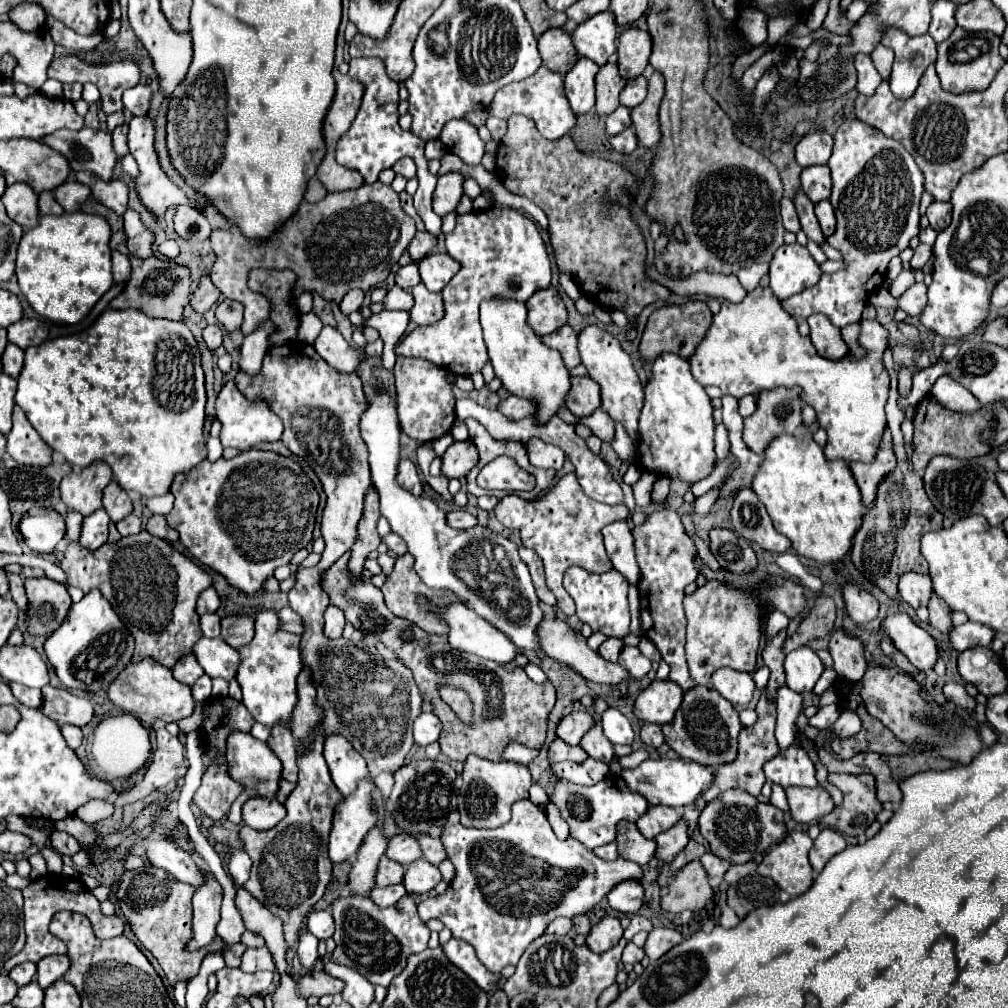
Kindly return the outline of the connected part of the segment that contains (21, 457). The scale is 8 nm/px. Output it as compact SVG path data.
M14 406L12 412L12 430L8 434L8 454L18 464L28 466L48 466L52 462L52 450L38 436L38 432L30 426L20 406Z

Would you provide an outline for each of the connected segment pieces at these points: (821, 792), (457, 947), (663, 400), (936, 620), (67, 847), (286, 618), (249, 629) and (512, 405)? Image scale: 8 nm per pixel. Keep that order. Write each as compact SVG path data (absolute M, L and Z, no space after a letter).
M820 786L816 788L788 788L786 790L790 814L796 822L814 822L824 814L830 814L834 804L828 800L828 792Z
M450 938L444 946L442 946L444 954L448 956L448 960L454 962L454 966L458 966L464 974L468 974L482 990L486 992L492 992L496 990L494 988L494 982L496 982L496 974L488 972L484 968L484 964L476 958L476 952L472 946L468 946L468 942L464 940L456 940L456 938Z
M662 354L652 364L652 376L644 386L644 408L638 420L636 466L642 472L668 476L696 484L708 478L716 464L714 406L704 386L690 372L690 362L678 354Z
M936 594L930 598L930 604L928 604L928 610L930 610L930 624L934 628L938 628L940 632L950 632L954 628L952 624L952 610L948 608L948 604L938 598Z
M54 830L50 834L50 846L62 856L74 856L76 852L70 852L70 850L78 850L78 852L82 850L80 842L74 836L70 836L66 832L58 832L58 830Z
M290 606L282 608L278 614L280 614L280 620L282 620L282 628L284 630L294 632L294 634L304 634L304 622L302 622L302 618Z
M228 616L222 618L222 640L232 648L246 646L254 638L254 618L252 616Z
M508 396L508 398L500 400L498 410L500 410L500 414L504 414L506 418L522 420L522 418L530 418L534 406L532 406L532 402L522 400L522 398L518 398L518 396Z

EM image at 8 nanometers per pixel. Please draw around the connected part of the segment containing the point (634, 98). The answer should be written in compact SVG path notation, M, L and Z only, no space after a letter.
M638 76L638 78L634 78L634 80L628 80L626 88L624 88L622 94L620 94L620 104L628 106L628 108L634 108L634 106L638 106L644 98L646 98L646 78L644 78L644 76Z

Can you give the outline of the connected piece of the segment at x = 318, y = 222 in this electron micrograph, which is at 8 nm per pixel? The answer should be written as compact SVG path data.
M382 182L364 184L358 190L326 194L314 204L302 202L296 214L264 240L244 238L238 226L212 230L210 244L216 254L216 262L210 278L226 298L244 304L242 332L250 334L260 322L268 320L271 311L271 302L246 286L252 268L288 268L296 274L292 288L294 298L304 292L318 292L324 300L338 304L352 288L368 292L374 284L384 282L392 272L392 266L408 248L414 232L414 220L402 210L392 186Z

